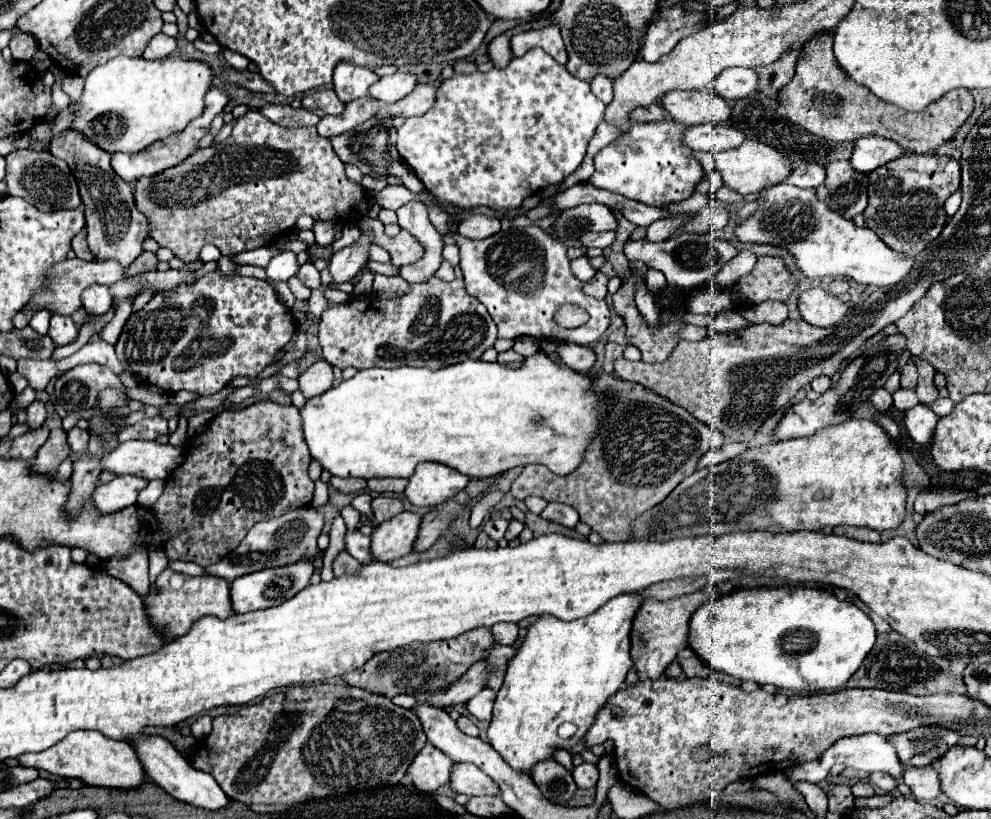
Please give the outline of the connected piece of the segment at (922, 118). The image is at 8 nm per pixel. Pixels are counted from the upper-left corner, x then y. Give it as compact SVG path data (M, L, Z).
M828 31L816 33L816 37L812 37L812 41L802 47L796 63L796 73L792 81L784 85L784 89L780 89L778 97L780 105L786 111L786 117L812 135L832 141L856 141L860 137L880 135L914 153L934 151L942 143L946 143L970 117L974 107L974 99L968 89L954 89L920 113L910 113L878 99L870 89L864 89L864 85L856 85L856 81L852 81L840 69L832 53L832 35Z

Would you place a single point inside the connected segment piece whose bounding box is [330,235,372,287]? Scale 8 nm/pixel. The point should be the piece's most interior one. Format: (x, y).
(345, 264)

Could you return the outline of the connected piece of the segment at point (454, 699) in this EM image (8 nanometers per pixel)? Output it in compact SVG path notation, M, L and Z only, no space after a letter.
M486 661L474 663L452 687L430 695L428 703L430 703L430 705L436 705L438 709L448 709L448 707L452 707L452 705L466 703L470 697L474 697L474 695L484 687L486 673L488 673Z

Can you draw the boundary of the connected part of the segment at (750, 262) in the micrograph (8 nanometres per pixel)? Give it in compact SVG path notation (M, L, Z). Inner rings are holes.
M742 251L738 253L734 259L730 259L722 271L718 273L716 281L722 285L722 287L732 287L736 285L736 281L744 275L748 275L752 269L754 269L754 263L756 263L756 257L750 253L750 251Z

